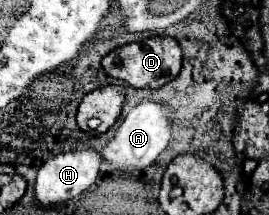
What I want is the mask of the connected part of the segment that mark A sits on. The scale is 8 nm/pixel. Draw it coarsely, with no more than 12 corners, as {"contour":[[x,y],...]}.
{"contour":[[144,100],[102,150],[114,172],[140,174],[170,142],[166,106]]}

